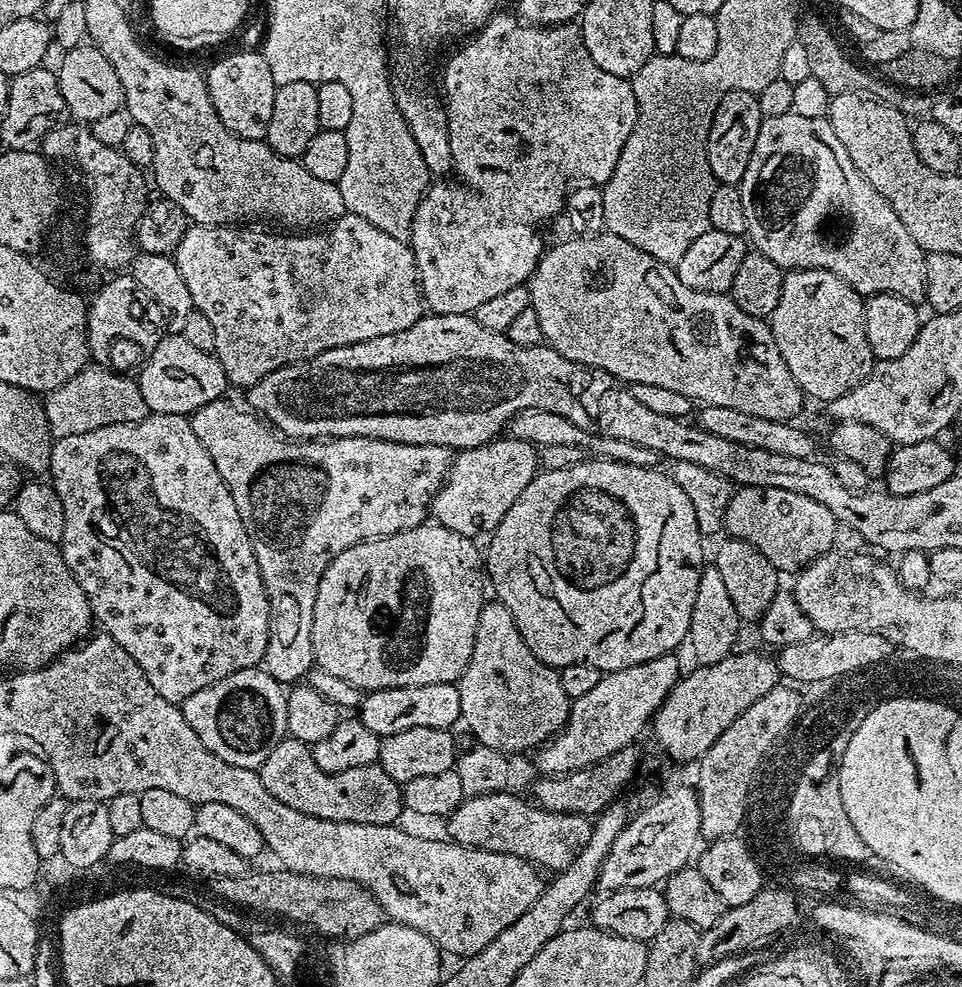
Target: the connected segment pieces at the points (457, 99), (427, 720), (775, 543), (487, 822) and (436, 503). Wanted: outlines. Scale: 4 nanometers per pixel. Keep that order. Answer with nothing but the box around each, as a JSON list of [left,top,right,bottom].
[[410,10,638,316],[358,682,460,738],[723,487,837,573],[447,790,593,870],[430,436,537,538]]

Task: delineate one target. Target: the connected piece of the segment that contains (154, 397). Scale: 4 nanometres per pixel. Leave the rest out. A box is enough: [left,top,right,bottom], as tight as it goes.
[138,334,230,416]

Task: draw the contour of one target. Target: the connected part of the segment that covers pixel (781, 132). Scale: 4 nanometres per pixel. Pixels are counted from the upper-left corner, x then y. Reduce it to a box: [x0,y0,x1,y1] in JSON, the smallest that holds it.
[738,111,926,302]

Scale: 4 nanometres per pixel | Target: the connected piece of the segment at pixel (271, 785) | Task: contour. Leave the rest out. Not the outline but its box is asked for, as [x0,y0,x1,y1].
[259,738,402,824]

